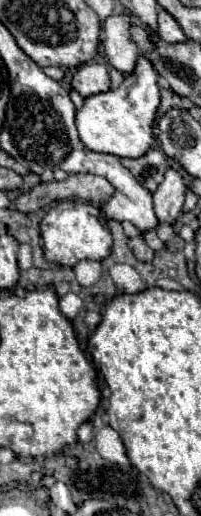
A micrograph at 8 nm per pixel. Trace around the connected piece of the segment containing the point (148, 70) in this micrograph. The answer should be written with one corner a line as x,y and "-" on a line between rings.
139,56
135,70
125,78
117,90
99,92
87,96
83,106
75,112
75,122
79,130
81,142
93,150
103,154
113,154
121,158
139,158
143,156
153,140
153,118
159,106
159,86
157,86
157,70
145,56

